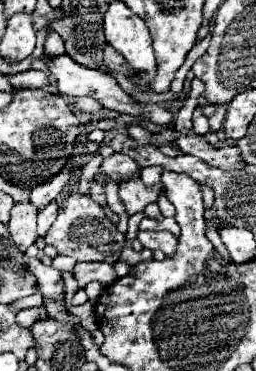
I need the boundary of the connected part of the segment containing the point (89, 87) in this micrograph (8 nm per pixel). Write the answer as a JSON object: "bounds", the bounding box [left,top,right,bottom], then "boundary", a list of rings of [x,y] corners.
{"bounds":[40,55,172,127],"boundary":[[[42,55],[40,59],[50,69],[50,73],[56,77],[56,85],[58,85],[60,95],[70,95],[70,97],[90,95],[90,97],[98,99],[102,103],[102,107],[106,107],[106,109],[114,109],[118,113],[128,113],[128,115],[134,115],[134,117],[146,117],[146,119],[154,121],[160,127],[166,127],[172,121],[172,111],[170,109],[166,109],[164,105],[146,105],[146,107],[140,107],[130,95],[126,95],[120,89],[120,85],[116,83],[116,79],[110,77],[108,73],[100,73],[100,71],[92,71],[92,69],[88,69],[84,65],[76,65],[76,61],[72,61],[72,57],[68,57],[68,55],[60,55],[60,57],[44,57]]]}

